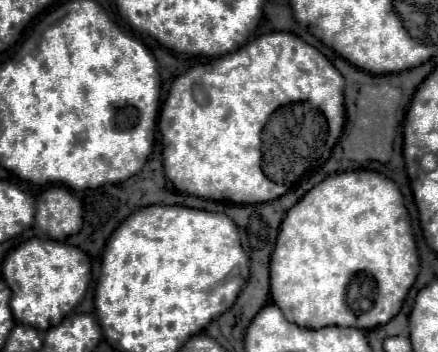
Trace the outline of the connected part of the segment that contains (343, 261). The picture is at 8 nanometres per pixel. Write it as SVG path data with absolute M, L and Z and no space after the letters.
M370 170L340 172L316 184L286 212L270 260L270 296L286 320L300 328L354 326L370 330L400 312L418 270L420 260L398 184Z

